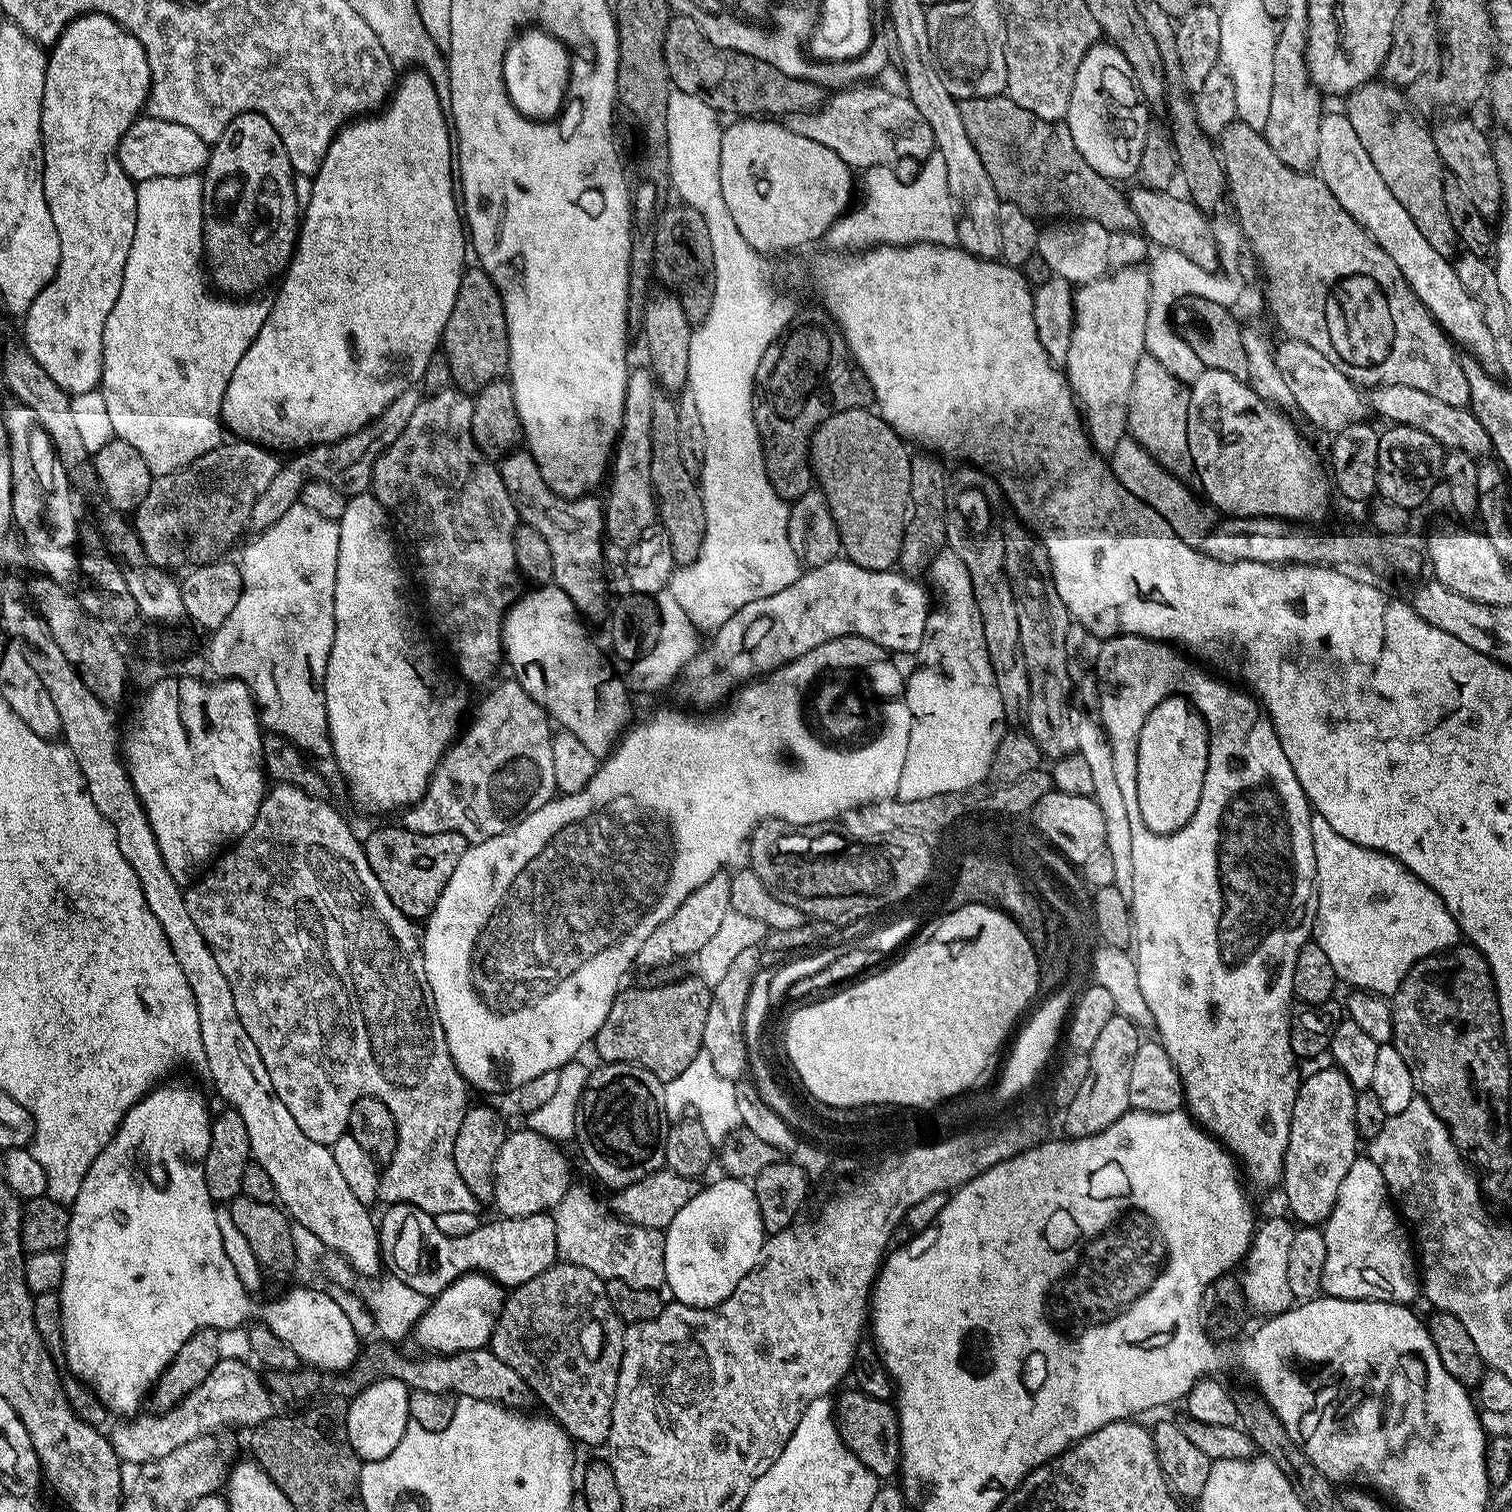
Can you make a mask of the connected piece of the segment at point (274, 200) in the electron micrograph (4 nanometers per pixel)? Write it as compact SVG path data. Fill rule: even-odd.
M257 112L238 114L226 126L222 138L211 145L202 179L203 259L211 283L229 297L251 297L288 267L296 251L302 219L302 208L295 196L292 163L278 130Z

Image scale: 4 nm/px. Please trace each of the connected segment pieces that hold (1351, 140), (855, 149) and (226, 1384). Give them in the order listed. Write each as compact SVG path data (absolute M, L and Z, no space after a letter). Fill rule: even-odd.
M1343 111L1332 112L1329 116L1328 113L1321 115L1315 167L1320 179L1326 182L1330 194L1334 194L1334 198L1338 198L1340 205L1359 222L1376 244L1382 246L1390 258L1394 258L1394 266L1402 270L1402 278L1406 278L1444 335L1461 349L1469 348L1472 351L1469 353L1481 364L1495 365L1494 338L1490 338L1490 330L1486 330L1486 322L1474 298L1466 286L1458 282L1453 261L1448 256L1438 254L1438 250L1434 250L1434 246L1422 238L1422 230L1414 226L1414 218L1410 218L1402 202L1390 194L1390 186L1382 182L1382 174L1374 170L1370 154L1366 154L1362 142L1358 142L1358 134L1354 134L1354 126L1350 126Z
M845 87L845 92L837 91L837 96L829 104L827 101L815 112L791 117L790 127L806 138L814 138L814 142L822 142L822 146L830 146L830 150L834 150L834 154L838 154L838 158L842 158L842 162L846 162L853 170L883 166L891 168L901 178L908 178L919 172L921 164L936 152L936 143L930 126L926 126L926 118L918 114L914 102L910 102L907 95L900 93L899 96L898 93L887 92L884 88L850 87Z
M221 1359L214 1370L206 1374L206 1382L202 1382L198 1390L186 1394L178 1406L152 1416L136 1414L121 1419L121 1424L114 1425L110 1431L112 1449L117 1458L125 1465L143 1466L158 1458L166 1458L166 1454L178 1450L178 1446L186 1446L186 1442L194 1442L194 1438L219 1433L219 1428L237 1424L240 1428L252 1430L277 1415L278 1404L268 1390L265 1377L259 1376L250 1364L243 1360Z

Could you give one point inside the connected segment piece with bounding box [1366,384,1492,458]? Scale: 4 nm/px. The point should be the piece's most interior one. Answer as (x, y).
(1456, 429)

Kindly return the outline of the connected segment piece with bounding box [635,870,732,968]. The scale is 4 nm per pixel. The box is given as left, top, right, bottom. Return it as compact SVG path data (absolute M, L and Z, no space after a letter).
M722 870L714 874L710 882L698 886L698 890L688 895L686 902L682 902L682 906L678 906L678 910L674 910L674 914L670 914L670 918L666 918L666 922L662 922L662 926L658 926L658 930L654 930L654 934L650 934L646 942L642 942L642 950L638 950L635 963L644 968L660 968L671 960L682 959L683 956L695 957L696 952L702 950L702 946L706 946L706 941L718 930L722 918L726 918L731 909L731 882L731 875Z

